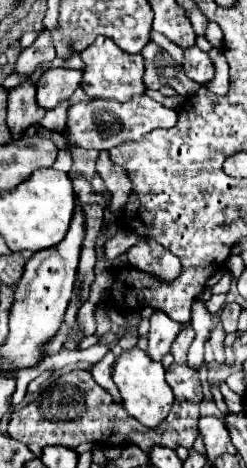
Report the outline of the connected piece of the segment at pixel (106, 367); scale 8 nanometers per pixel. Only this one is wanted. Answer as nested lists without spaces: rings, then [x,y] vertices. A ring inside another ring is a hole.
[[[111,350],[103,357],[99,363],[96,363],[91,368],[92,376],[102,388],[105,388],[111,394],[115,402],[122,403],[122,398],[116,387],[115,383],[111,379],[111,366],[115,361],[115,356]]]

